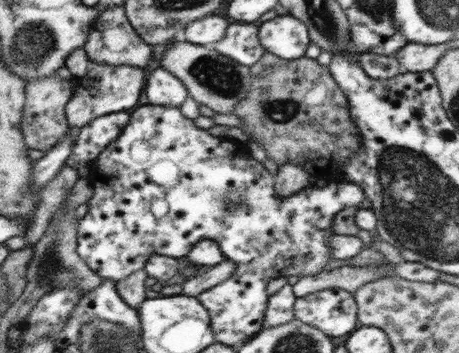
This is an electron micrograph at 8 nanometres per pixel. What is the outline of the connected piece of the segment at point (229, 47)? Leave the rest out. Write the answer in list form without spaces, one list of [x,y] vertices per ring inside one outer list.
[[[244,22],[230,23],[224,39],[214,43],[212,48],[247,66],[258,63],[265,52],[258,37],[258,27]]]

